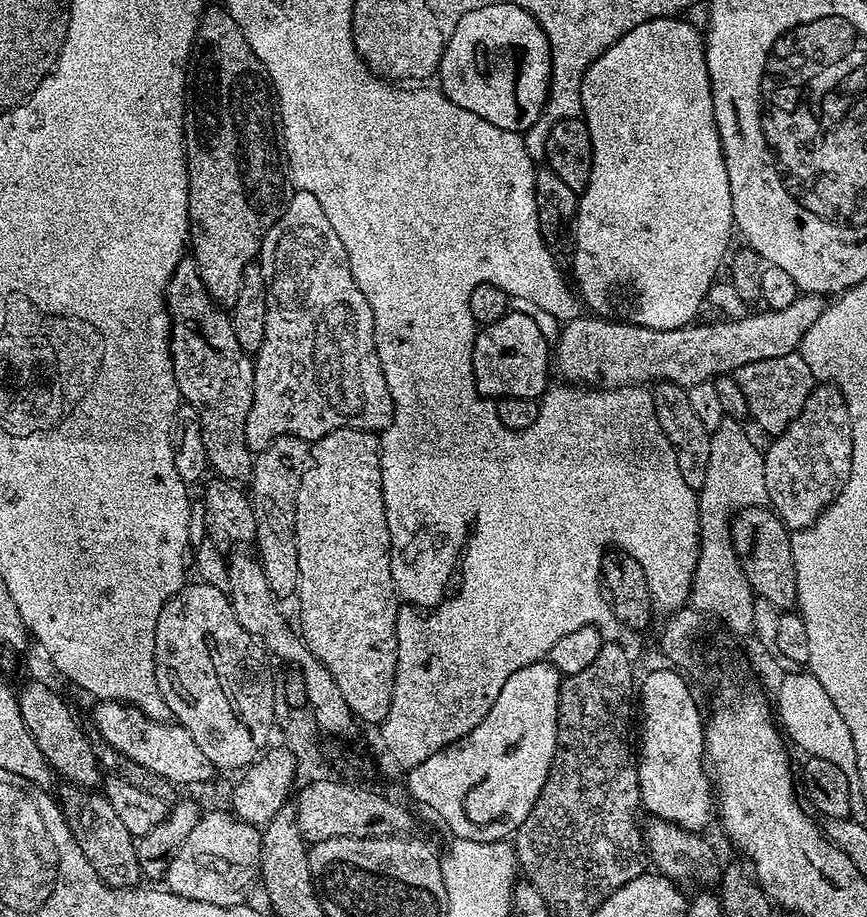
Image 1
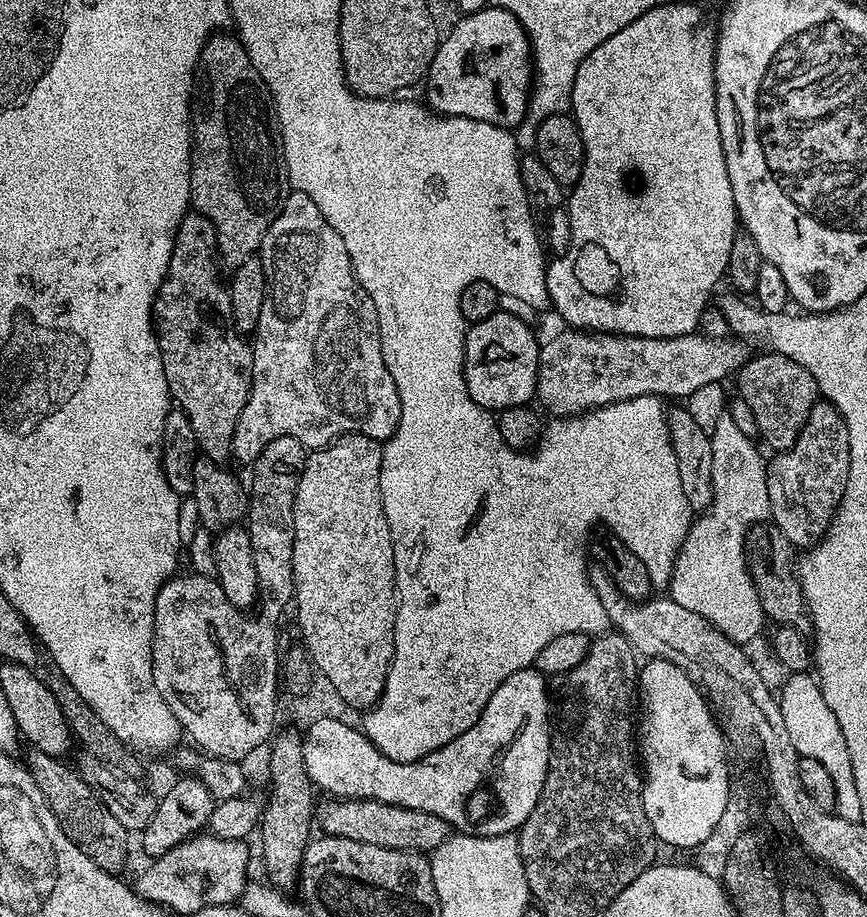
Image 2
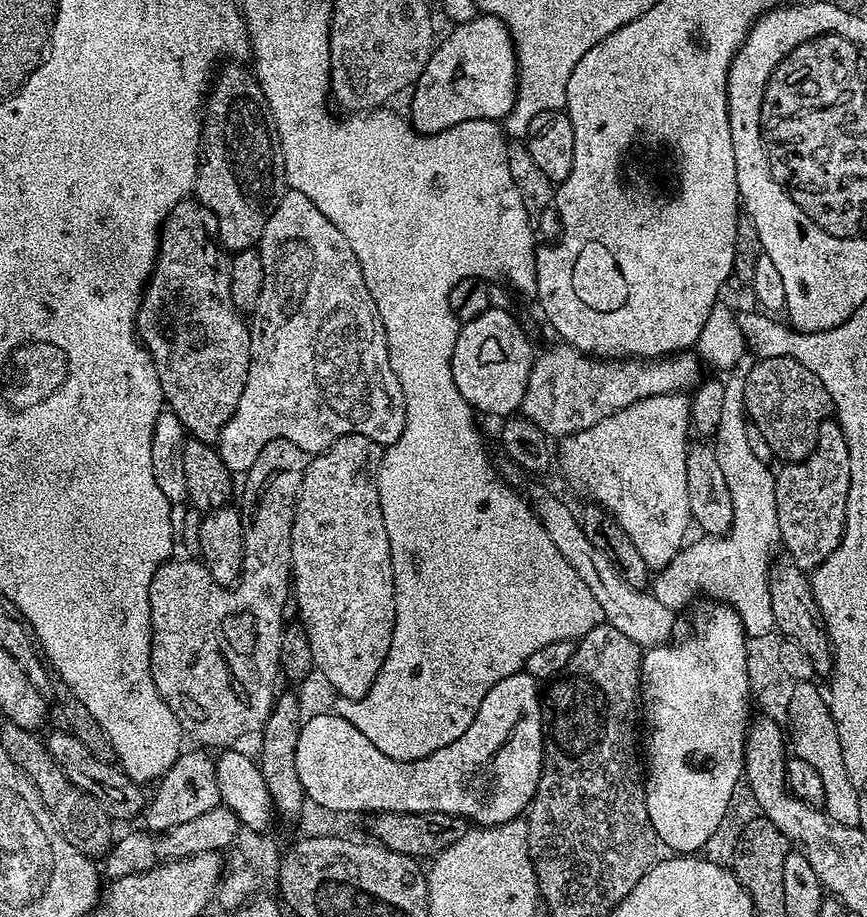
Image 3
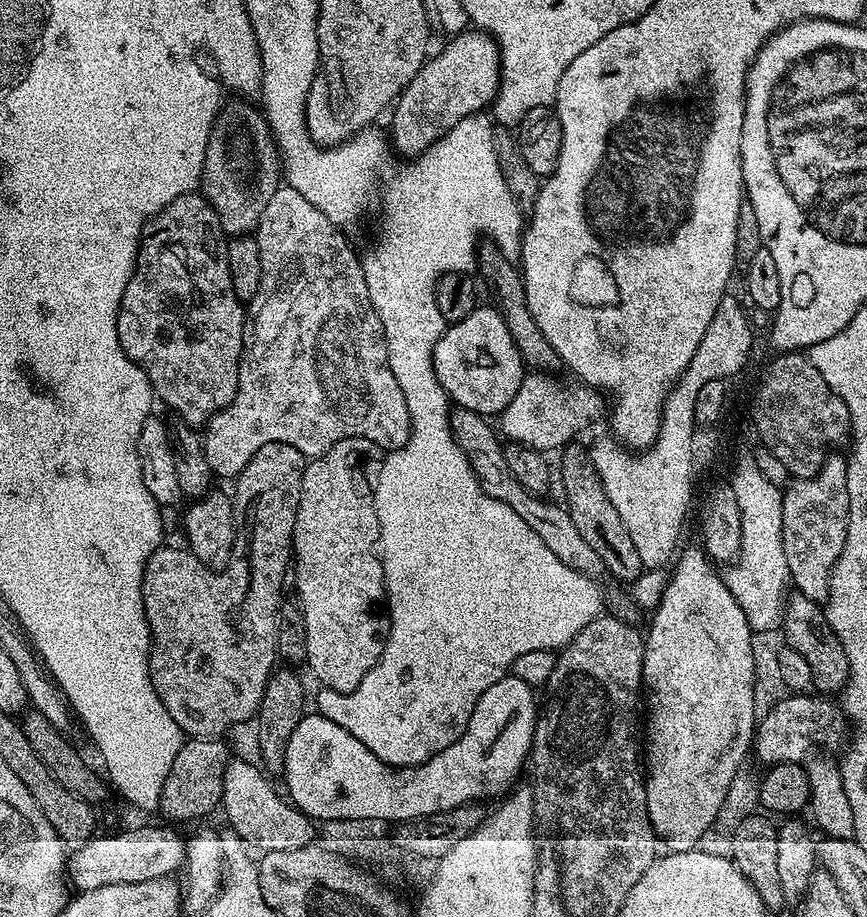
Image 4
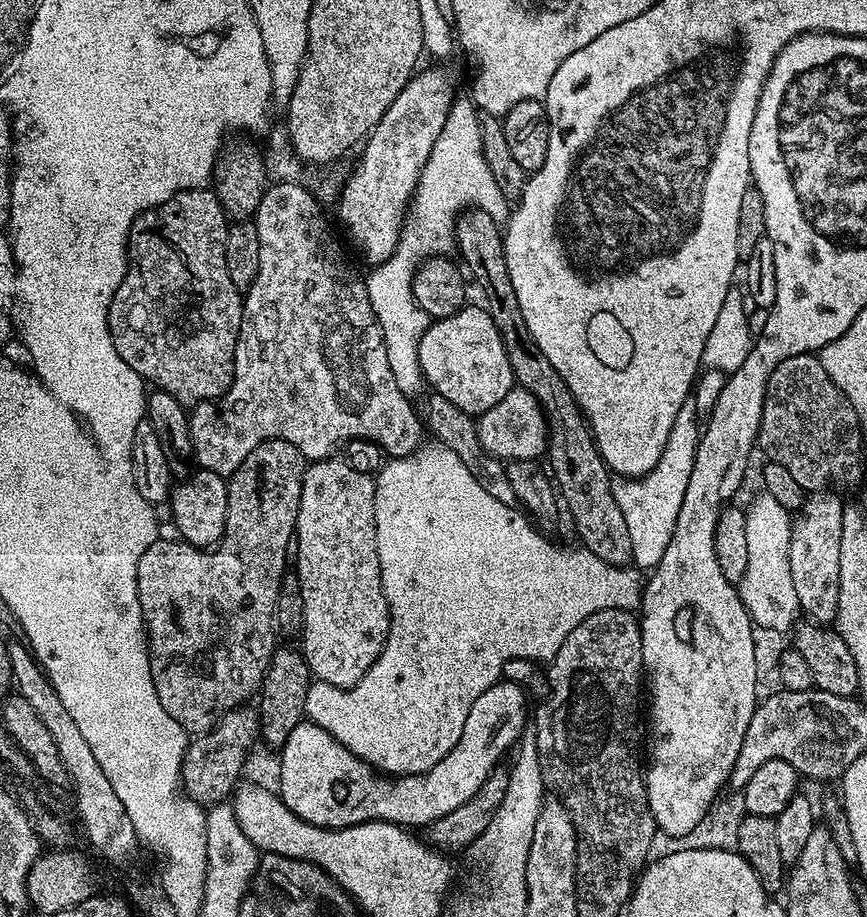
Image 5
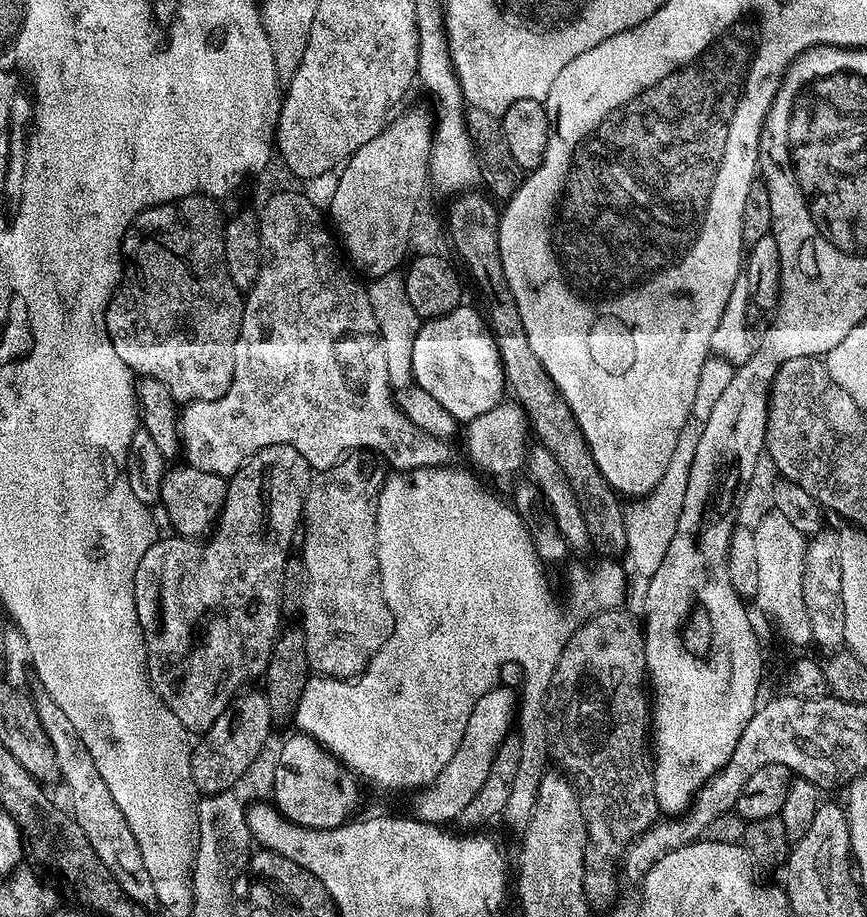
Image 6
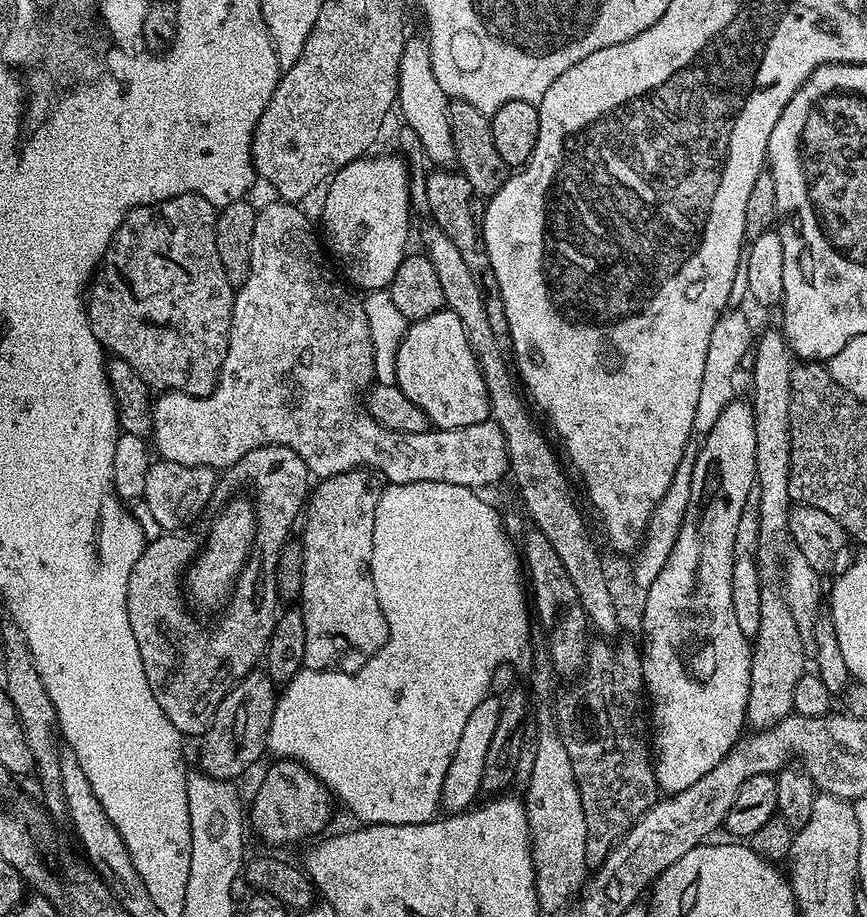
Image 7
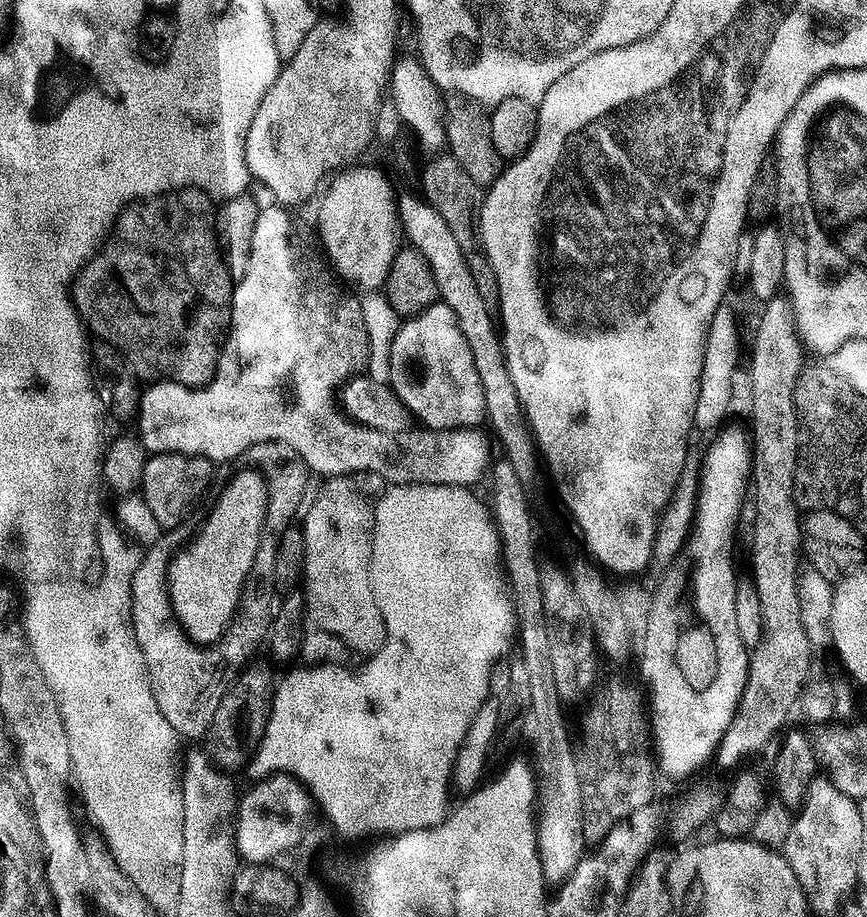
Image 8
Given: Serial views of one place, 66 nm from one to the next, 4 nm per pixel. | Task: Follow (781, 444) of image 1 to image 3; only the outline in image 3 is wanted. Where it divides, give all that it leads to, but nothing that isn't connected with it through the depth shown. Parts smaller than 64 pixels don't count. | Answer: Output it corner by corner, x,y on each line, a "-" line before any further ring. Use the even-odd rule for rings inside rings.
829,418
820,423
816,435
816,445
804,460
788,462
783,465
781,472
775,473
776,509
778,510
778,530
780,544
787,555
794,558
794,562
805,570
814,570
840,545
846,522
846,491
848,481
848,451
846,438
842,434
839,423

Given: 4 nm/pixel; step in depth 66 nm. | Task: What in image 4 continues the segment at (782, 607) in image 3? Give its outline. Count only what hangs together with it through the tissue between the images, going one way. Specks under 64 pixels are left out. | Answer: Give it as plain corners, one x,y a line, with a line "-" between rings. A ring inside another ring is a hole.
793,591
784,601
784,616
780,629
784,633
785,645
796,650
809,663
813,687
819,693
832,694
828,692
843,691
849,678
849,659
846,658
846,652
840,639
833,634
832,628
828,625
825,609
817,601
806,598
800,591

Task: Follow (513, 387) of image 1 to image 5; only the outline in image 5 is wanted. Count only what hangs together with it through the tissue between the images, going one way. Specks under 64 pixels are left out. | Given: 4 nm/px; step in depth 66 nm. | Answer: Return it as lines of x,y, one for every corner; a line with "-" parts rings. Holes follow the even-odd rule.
465,306
453,316
429,323
424,331
424,339
418,346
418,362
427,387
432,387
439,399
455,404
458,410
469,414
479,414
498,406
498,402
502,402
502,398
506,398
508,391
514,387
504,343
494,326
492,315
483,307

